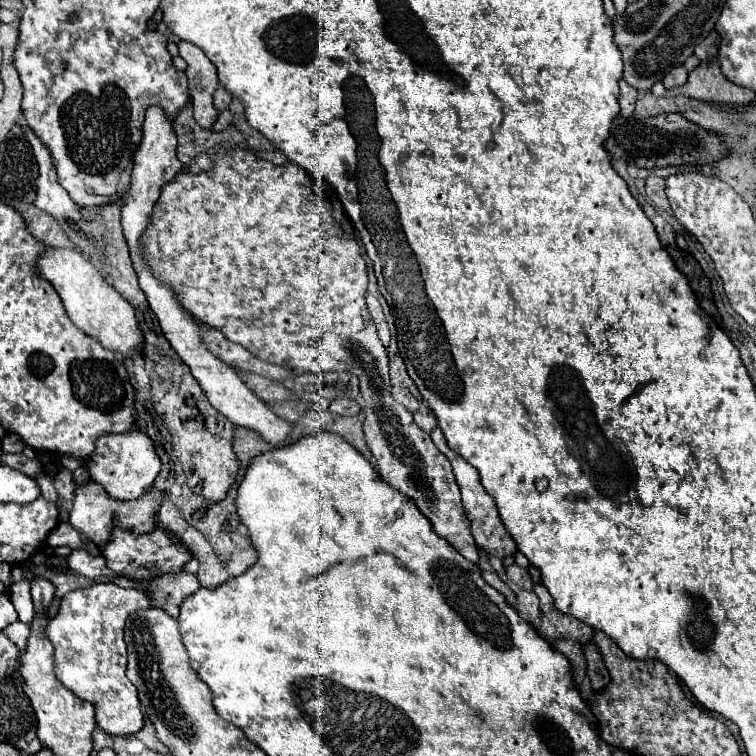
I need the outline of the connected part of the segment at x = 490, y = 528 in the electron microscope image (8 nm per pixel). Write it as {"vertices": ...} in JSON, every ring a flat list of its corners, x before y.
{"vertices":[[435,427,435,429,431,431,431,439,433,439,435,447,449,459,449,463,451,463,451,467,453,467,457,485,459,485,459,489,461,489,465,515,467,515,467,519,471,521,471,535,473,535,477,547,479,547,479,549,485,549,489,555,493,555,493,557,497,557,497,559,503,559,503,557,507,557,507,555,515,555,515,551,517,551,515,541,513,541,513,537,507,533,505,525,501,523,499,513,497,513,497,507,495,507,495,501,493,501,493,499,487,495,487,491,483,489,483,485,481,485,481,481,479,481,479,473,475,471,475,467,469,465,463,457,459,457,457,453,453,453,453,451,449,449,449,445,447,445,447,441,445,441,445,437,443,437,443,433,441,433,439,427]]}

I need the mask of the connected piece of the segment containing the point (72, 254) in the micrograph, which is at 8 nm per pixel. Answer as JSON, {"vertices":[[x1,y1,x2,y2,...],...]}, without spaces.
{"vertices":[[47,247,43,255,37,259,35,267,39,275,55,287,69,319,73,319,73,323,81,331,99,339,103,347,113,349,119,357,125,355,133,357,135,351,141,351,143,335,137,327,133,307,129,307,129,303,105,281,97,267,89,259,85,259,79,251,65,247]]}

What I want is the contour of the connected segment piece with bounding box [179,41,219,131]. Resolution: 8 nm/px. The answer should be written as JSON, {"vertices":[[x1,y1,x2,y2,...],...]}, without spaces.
{"vertices":[[179,41,179,55,189,65,185,75,189,77,189,93,191,93,195,121,203,129,211,131,213,123,217,121,217,111,213,107,213,94,219,87,217,69,207,59,207,55,189,41]]}

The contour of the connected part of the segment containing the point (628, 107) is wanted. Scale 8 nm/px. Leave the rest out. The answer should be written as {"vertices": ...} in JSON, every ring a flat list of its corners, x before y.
{"vertices":[[623,79,619,81,619,89,621,89,621,93,619,93,621,115,623,115,623,117,629,117,629,115,633,115,633,111,635,111,635,101,637,101,637,97,639,97,639,91,633,89,629,83,625,83]]}

